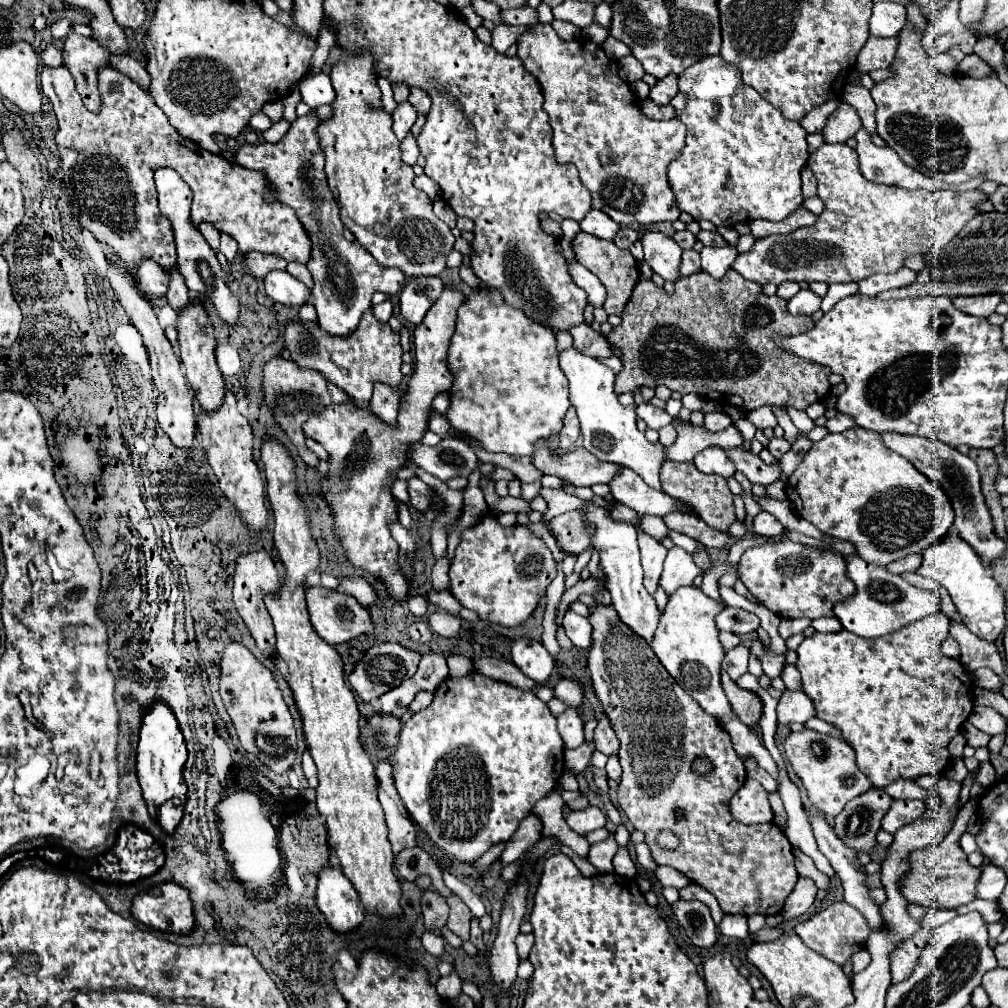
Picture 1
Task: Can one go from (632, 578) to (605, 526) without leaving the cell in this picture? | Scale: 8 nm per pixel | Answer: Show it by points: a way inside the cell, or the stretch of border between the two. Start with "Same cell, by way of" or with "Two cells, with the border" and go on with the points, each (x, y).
Same cell, by way of (623, 552)

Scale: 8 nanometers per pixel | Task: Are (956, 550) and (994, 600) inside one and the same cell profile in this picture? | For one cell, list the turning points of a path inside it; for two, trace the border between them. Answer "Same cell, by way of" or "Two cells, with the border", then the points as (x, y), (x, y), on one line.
Same cell, by way of (976, 575)

